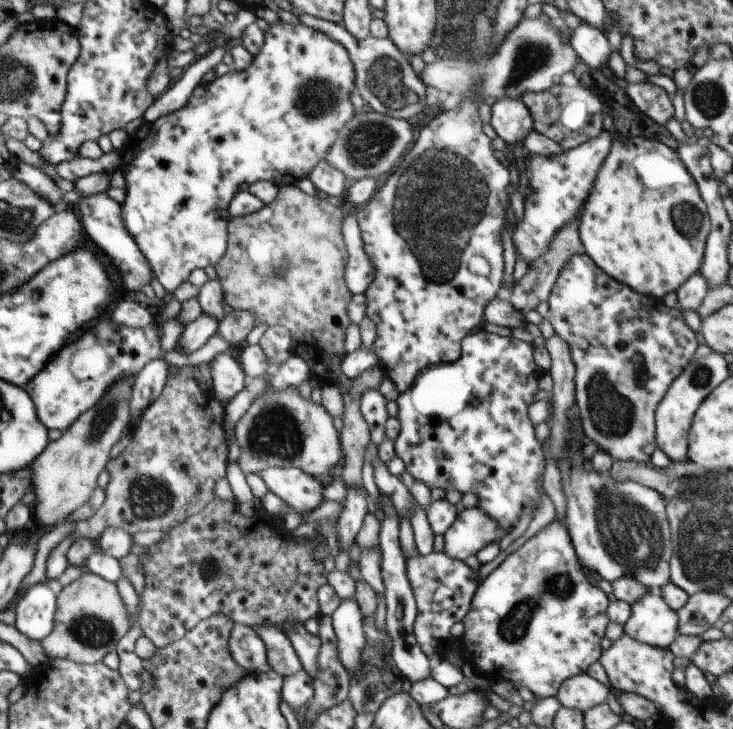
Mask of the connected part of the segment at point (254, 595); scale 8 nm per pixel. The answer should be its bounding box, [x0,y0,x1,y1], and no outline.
[137,497,327,649]

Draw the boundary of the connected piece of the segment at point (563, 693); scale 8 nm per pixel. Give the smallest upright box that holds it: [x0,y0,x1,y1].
[555,672,610,712]

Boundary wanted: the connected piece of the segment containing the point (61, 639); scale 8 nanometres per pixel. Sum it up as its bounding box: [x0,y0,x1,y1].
[42,572,131,665]

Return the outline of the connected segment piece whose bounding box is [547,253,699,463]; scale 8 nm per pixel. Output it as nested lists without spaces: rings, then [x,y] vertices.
[[[586,253],[574,255],[564,264],[547,301],[552,313],[552,328],[570,348],[575,366],[575,408],[579,412],[586,441],[598,444],[614,461],[650,463],[650,457],[657,448],[656,407],[699,346],[682,310],[677,306],[666,306],[661,298],[634,292],[602,272]]]

